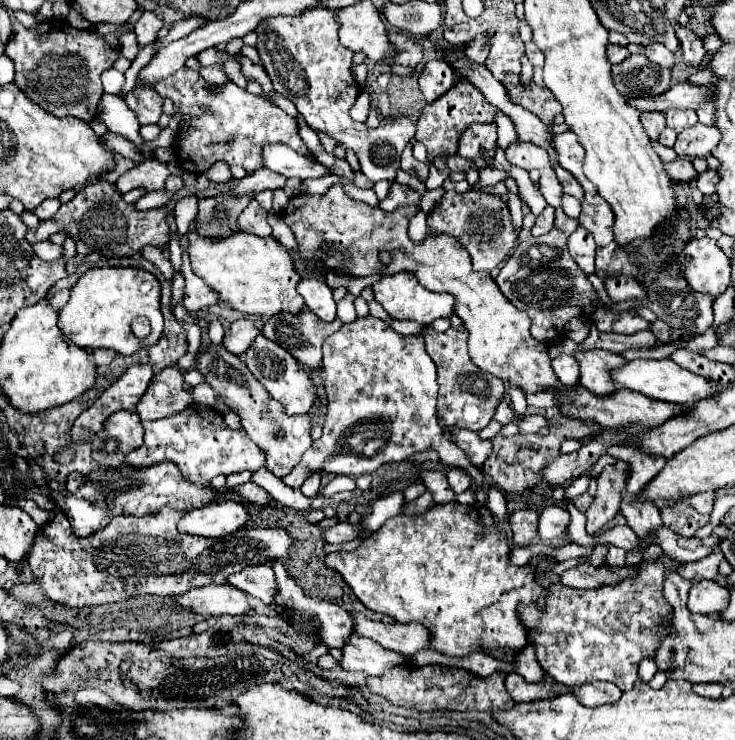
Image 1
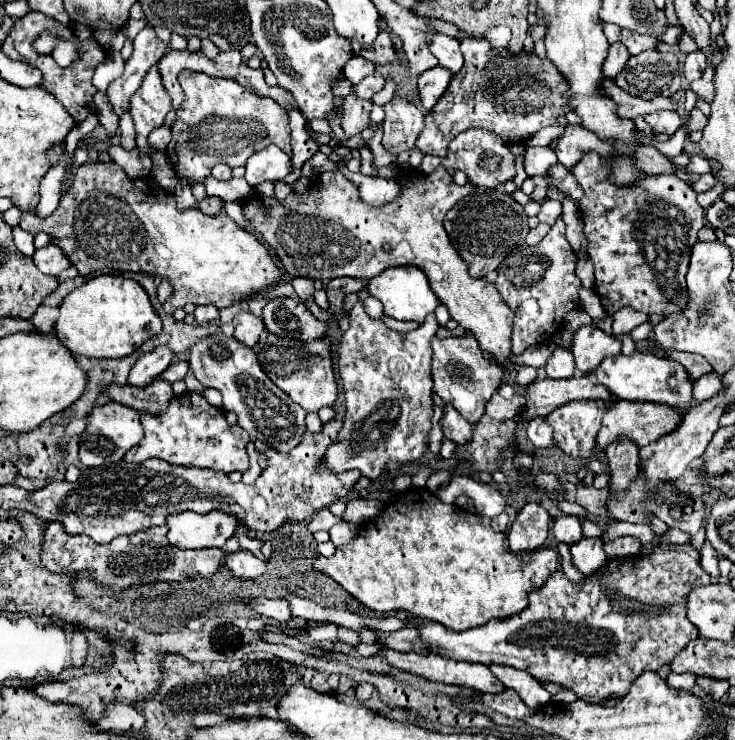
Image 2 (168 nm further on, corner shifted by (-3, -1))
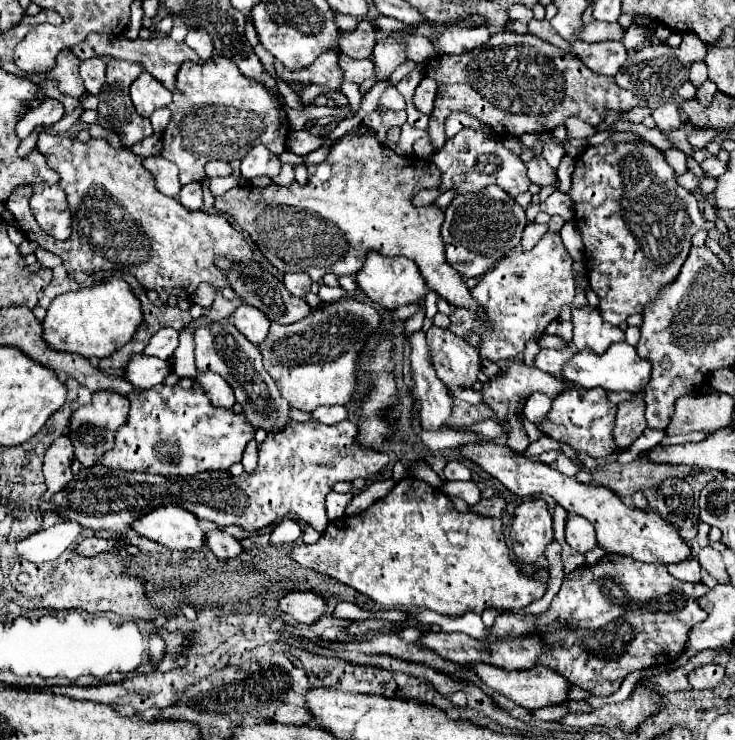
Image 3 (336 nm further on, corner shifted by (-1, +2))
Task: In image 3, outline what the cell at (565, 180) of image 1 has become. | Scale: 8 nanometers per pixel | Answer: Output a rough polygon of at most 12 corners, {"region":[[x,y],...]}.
{"region":[[543,156],[527,164],[529,180],[537,186],[557,186],[555,170]]}

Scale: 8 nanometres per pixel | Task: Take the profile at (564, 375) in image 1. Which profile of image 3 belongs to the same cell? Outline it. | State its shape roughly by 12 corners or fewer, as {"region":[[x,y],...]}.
{"region":[[573,348],[541,350],[535,366],[547,374],[561,376],[563,364]]}

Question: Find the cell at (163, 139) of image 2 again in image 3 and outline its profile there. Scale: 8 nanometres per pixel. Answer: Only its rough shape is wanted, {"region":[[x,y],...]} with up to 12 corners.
{"region":[[141,64],[107,66],[99,94],[99,124],[125,146],[153,134],[129,98]]}

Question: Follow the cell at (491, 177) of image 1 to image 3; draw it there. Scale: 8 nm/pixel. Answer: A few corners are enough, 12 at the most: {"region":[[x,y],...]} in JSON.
{"region":[[353,128],[305,186],[215,198],[283,274],[405,256],[483,322],[445,260],[441,184]]}

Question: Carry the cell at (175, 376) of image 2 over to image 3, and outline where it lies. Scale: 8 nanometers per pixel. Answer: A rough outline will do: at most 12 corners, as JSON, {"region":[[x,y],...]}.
{"region":[[137,354],[127,380],[141,390],[163,384],[169,362]]}

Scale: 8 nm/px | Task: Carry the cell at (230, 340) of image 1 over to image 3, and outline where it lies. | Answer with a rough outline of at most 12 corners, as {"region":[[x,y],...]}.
{"region":[[249,304],[233,312],[233,324],[253,344],[269,330],[267,316]]}

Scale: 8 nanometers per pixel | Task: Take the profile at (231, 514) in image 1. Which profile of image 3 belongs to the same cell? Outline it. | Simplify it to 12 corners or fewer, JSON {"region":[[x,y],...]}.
{"region":[[165,506],[141,516],[133,530],[171,550],[205,546],[199,518]]}

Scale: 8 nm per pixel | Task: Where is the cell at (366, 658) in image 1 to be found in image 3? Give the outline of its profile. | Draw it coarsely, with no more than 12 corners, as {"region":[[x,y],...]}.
{"region":[[463,666],[523,708],[563,704],[571,684],[549,668]]}

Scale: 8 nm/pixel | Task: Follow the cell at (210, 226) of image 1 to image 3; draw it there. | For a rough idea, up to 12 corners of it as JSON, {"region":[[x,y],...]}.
{"region":[[193,182],[181,188],[179,202],[189,210],[203,206],[203,186]]}

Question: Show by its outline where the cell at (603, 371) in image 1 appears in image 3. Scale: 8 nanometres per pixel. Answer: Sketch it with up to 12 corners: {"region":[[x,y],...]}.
{"region":[[573,310],[577,352],[605,352],[623,342],[623,330],[601,320],[599,310]]}

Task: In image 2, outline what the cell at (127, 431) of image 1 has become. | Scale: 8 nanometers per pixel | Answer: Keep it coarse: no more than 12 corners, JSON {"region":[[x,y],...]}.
{"region":[[95,405],[79,439],[79,461],[117,463],[143,439],[139,413]]}

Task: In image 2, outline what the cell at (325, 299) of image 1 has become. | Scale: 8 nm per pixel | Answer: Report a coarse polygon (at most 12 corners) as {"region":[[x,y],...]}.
{"region":[[293,277],[291,285],[299,299],[313,297],[315,287],[307,277]]}

